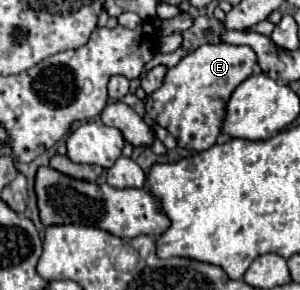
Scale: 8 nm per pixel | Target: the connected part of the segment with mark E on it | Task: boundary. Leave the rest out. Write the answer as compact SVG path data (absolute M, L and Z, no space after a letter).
M201 45L167 71L163 87L159 87L147 97L145 111L177 139L179 147L189 147L191 151L205 151L217 143L217 137L223 129L229 97L251 75L255 59L257 57L253 49L245 45Z

